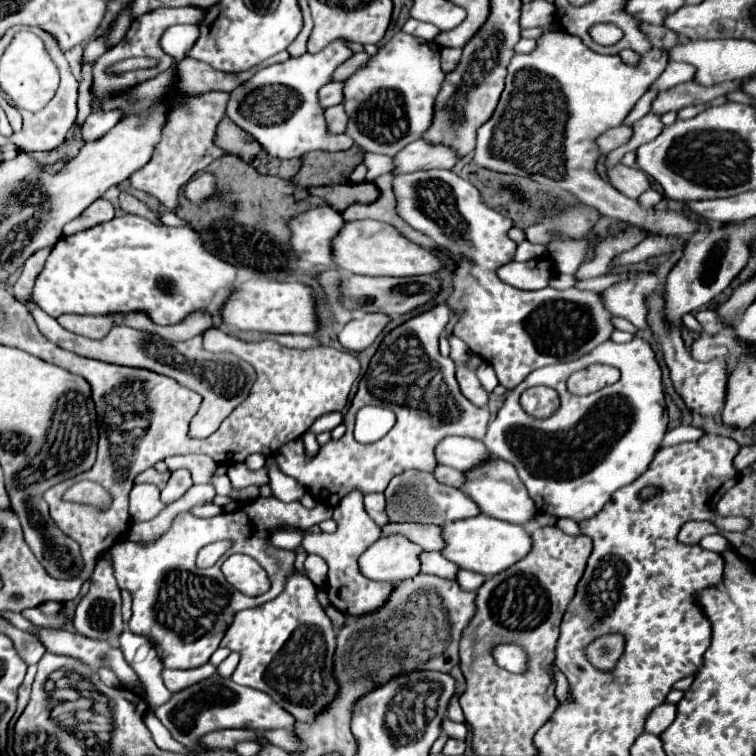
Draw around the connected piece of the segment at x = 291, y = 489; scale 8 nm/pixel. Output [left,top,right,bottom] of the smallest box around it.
[265,457,306,503]

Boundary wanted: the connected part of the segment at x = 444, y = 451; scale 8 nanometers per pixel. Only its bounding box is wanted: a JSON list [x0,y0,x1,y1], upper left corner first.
[434,437,490,471]

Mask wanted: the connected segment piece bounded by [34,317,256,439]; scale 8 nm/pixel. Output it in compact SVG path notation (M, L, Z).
M36 317L34 321L44 337L48 337L50 341L56 341L58 347L68 349L76 355L92 357L92 359L106 361L106 363L122 361L122 365L128 365L128 367L146 367L150 371L174 377L178 383L198 391L204 401L202 401L200 411L192 419L190 435L194 439L204 439L212 435L220 427L220 423L228 417L228 413L246 399L256 379L254 369L246 361L238 359L236 355L204 351L202 335L196 335L190 341L168 341L168 339L160 339L160 335L152 337L148 335L148 331L138 331L138 329L120 325L120 327L112 327L104 339L88 339L88 337L80 337L76 333L62 329L54 317Z

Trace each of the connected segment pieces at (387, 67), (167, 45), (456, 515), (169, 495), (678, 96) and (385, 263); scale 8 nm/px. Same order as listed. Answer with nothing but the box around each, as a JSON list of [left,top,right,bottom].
[[344,33,444,155],[160,25,198,63],[384,471,480,525],[162,469,192,503],[652,81,740,115],[332,221,442,277]]

